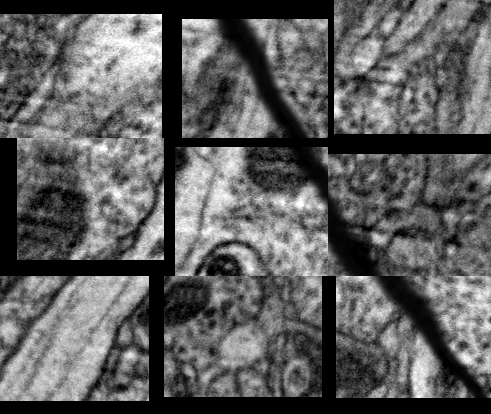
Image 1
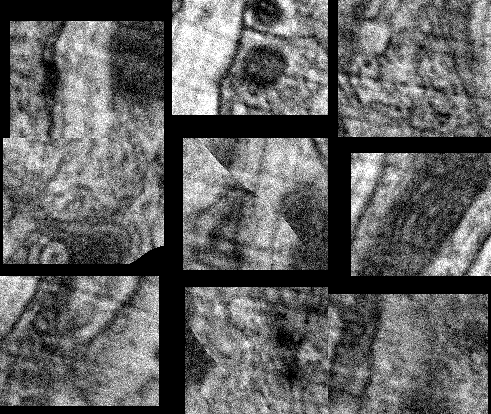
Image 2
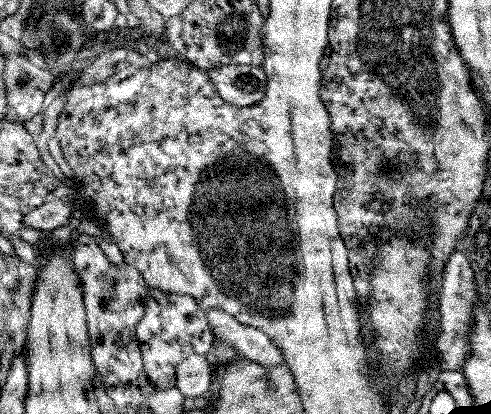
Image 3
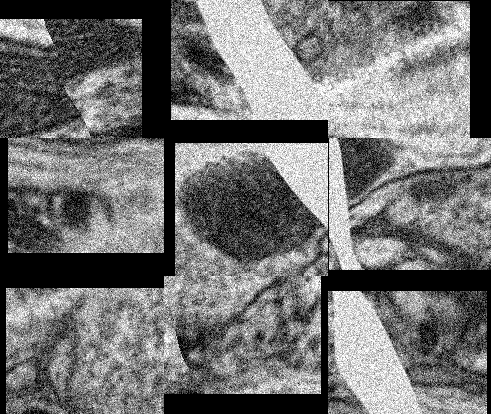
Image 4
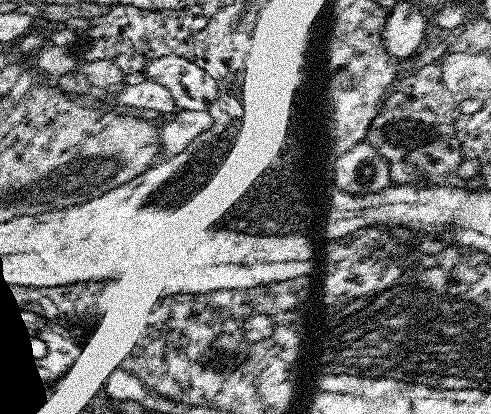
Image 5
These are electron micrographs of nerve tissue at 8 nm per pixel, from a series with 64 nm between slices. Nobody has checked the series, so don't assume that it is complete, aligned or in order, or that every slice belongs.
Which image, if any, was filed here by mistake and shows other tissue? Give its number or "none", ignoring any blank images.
none

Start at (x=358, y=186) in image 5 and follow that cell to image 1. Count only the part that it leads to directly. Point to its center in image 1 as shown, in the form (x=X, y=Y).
(x=233, y=270)

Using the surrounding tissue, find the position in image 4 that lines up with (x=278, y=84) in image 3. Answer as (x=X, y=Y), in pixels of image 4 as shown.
(x=67, y=182)

